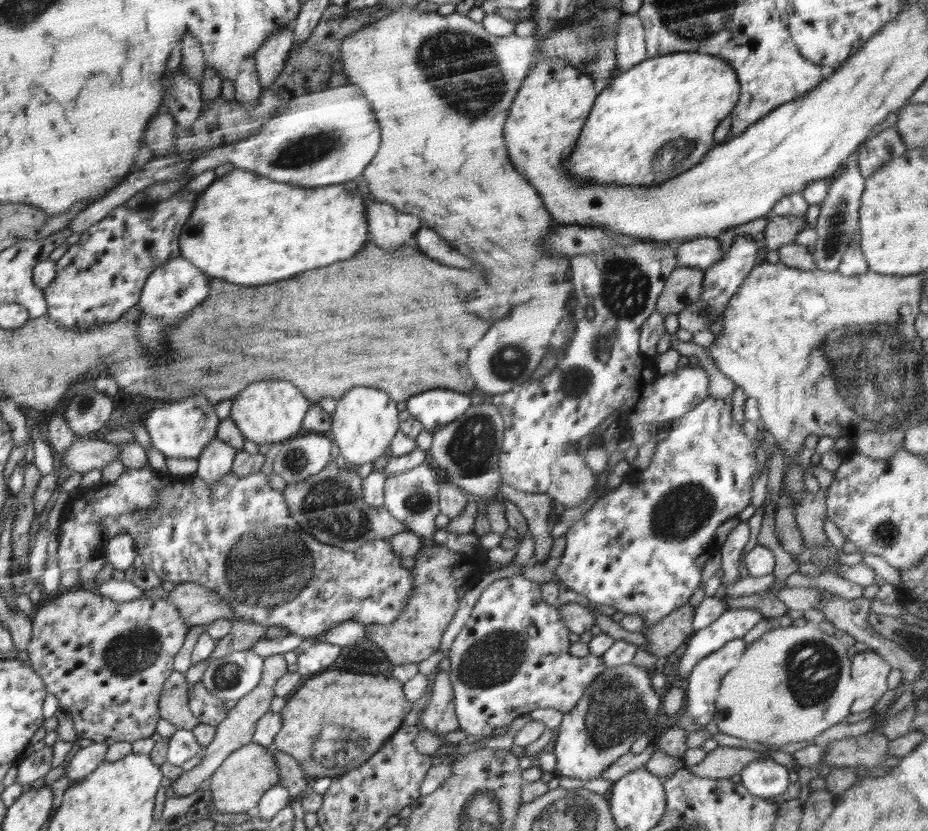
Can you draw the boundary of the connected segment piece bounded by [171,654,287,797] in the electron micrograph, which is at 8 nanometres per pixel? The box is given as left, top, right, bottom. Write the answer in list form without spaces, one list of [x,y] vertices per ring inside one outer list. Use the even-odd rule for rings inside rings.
[[[281,654],[267,656],[266,658],[263,658],[263,662],[265,665],[262,680],[255,686],[254,690],[251,690],[251,692],[246,694],[242,700],[236,703],[234,708],[232,708],[227,715],[226,720],[220,722],[220,724],[216,726],[215,737],[208,746],[205,746],[201,762],[191,770],[184,771],[177,777],[176,782],[171,788],[174,796],[185,797],[200,790],[201,784],[205,780],[209,780],[212,774],[214,774],[214,771],[222,764],[222,762],[224,762],[224,759],[227,756],[230,756],[231,752],[234,752],[251,742],[258,720],[260,720],[262,716],[265,716],[266,712],[269,712],[270,702],[272,702],[272,698],[275,696],[273,690],[277,680],[287,673],[287,664]]]

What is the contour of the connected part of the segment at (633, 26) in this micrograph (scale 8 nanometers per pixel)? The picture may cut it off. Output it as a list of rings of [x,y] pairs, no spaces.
[[[624,14],[619,16],[617,36],[615,38],[616,70],[607,80],[594,81],[594,90],[600,93],[607,86],[607,82],[616,75],[630,70],[647,58],[645,47],[645,32],[638,14]]]

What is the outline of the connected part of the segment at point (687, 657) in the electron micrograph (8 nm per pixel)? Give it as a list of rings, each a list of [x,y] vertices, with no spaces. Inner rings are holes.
[[[728,608],[710,626],[697,630],[688,638],[686,651],[682,654],[678,672],[688,678],[701,658],[707,657],[735,638],[743,636],[764,618],[751,608]]]

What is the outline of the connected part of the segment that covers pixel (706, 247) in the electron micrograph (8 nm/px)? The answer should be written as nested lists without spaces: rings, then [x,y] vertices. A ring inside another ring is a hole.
[[[698,238],[677,245],[677,266],[698,268],[702,271],[716,264],[724,255],[716,238]]]

